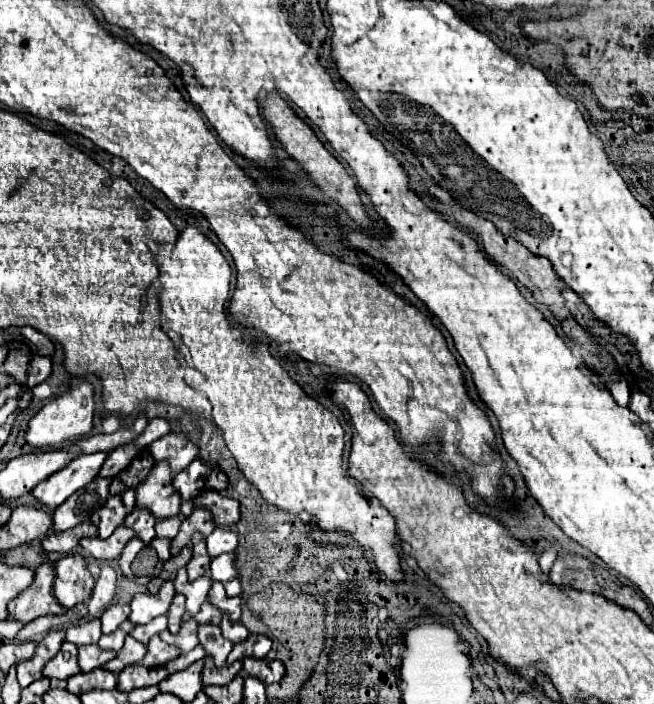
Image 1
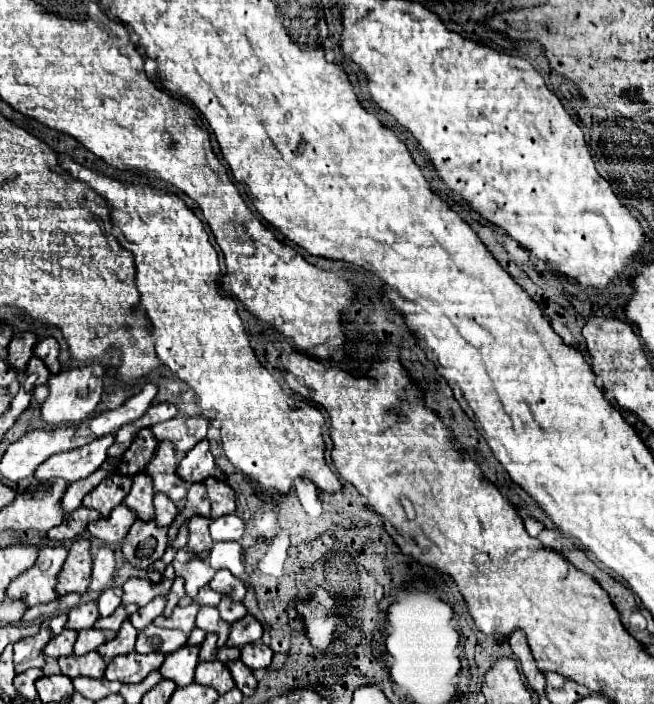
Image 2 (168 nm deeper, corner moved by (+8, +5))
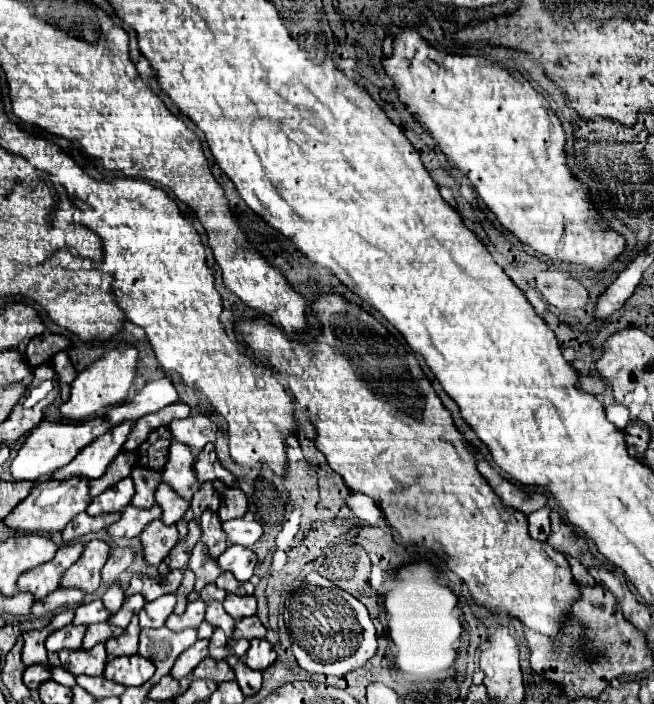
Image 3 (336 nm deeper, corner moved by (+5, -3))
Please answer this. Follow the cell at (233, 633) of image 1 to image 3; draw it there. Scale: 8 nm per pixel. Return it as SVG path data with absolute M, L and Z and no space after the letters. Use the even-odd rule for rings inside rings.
M227 594L223 600L223 606L227 614L231 614L235 620L241 620L245 616L253 616L257 612L257 600L255 596L237 596L237 594Z

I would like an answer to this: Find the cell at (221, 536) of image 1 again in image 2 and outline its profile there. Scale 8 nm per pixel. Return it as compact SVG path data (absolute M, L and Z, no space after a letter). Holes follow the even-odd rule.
M226 514L224 518L216 518L210 522L210 536L214 542L240 540L242 532L244 532L244 522L236 514Z

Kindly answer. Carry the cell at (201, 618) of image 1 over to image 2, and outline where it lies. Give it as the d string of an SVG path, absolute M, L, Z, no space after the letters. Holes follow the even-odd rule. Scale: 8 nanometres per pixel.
M208 586L206 588L202 588L200 592L198 592L198 596L194 598L194 602L198 604L198 606L218 606L218 602L220 602L220 594L216 594L214 590L210 590Z

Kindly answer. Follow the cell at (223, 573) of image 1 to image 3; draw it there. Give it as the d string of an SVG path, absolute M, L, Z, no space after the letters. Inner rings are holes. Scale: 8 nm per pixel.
M231 544L219 558L219 566L223 570L229 570L235 574L235 578L239 578L241 582L249 580L255 574L255 566L257 566L257 554L241 544Z

